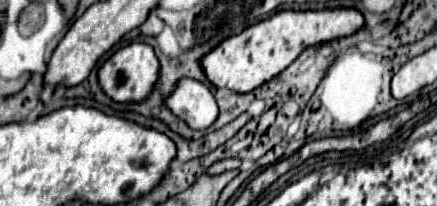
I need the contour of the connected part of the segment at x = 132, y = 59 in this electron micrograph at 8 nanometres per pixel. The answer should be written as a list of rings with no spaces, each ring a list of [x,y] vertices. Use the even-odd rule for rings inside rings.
[[[133,41],[125,47],[121,47],[119,51],[115,51],[111,55],[111,59],[107,59],[101,69],[99,69],[99,83],[101,89],[119,103],[131,103],[131,101],[141,101],[149,95],[149,91],[153,89],[157,75],[159,75],[159,61],[155,57],[155,51],[151,45],[147,43],[139,43]]]

